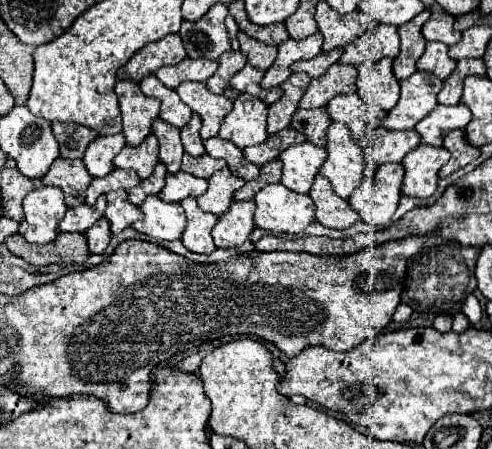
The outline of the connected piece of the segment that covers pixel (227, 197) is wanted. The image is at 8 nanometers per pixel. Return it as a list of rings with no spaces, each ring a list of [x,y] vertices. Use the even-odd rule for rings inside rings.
[[[222,168],[212,174],[208,180],[208,190],[198,198],[198,204],[204,212],[212,212],[216,216],[222,216],[230,204],[232,204],[232,194],[244,184],[238,176],[234,176],[228,168]]]

